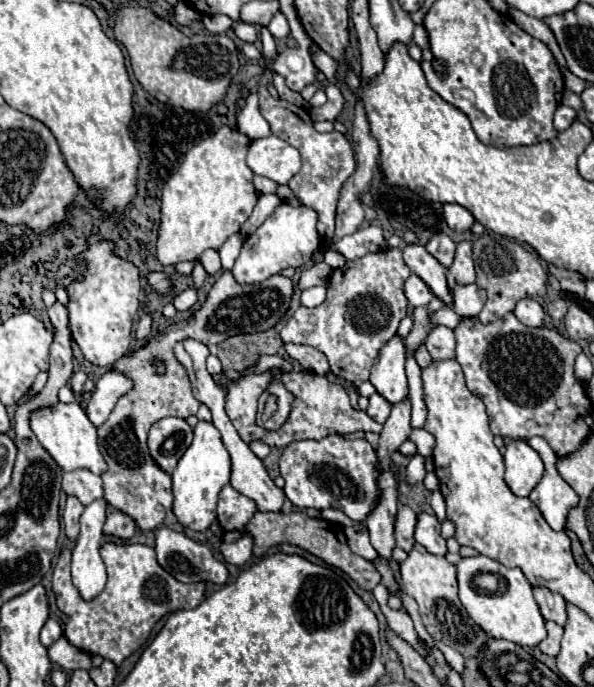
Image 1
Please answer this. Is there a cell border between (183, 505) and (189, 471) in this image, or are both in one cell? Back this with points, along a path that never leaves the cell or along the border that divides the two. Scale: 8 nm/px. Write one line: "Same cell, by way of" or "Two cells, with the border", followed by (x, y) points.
Same cell, by way of (182, 504), (186, 490)

